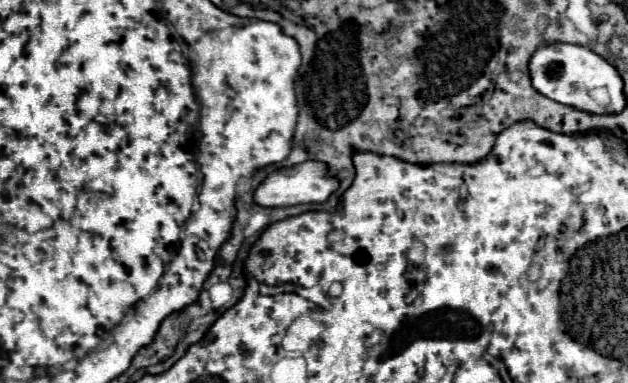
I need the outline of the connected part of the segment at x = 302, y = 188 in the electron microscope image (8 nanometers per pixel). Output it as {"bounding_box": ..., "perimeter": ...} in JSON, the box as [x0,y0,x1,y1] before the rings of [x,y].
{"bounding_box":[254,160,340,208],"perimeter":[[[308,160],[304,164],[296,164],[292,168],[280,168],[272,172],[264,184],[256,190],[254,200],[260,206],[274,208],[274,206],[294,206],[294,204],[310,204],[310,202],[326,202],[334,190],[338,190],[340,178],[330,174],[328,164],[318,160]]]}

